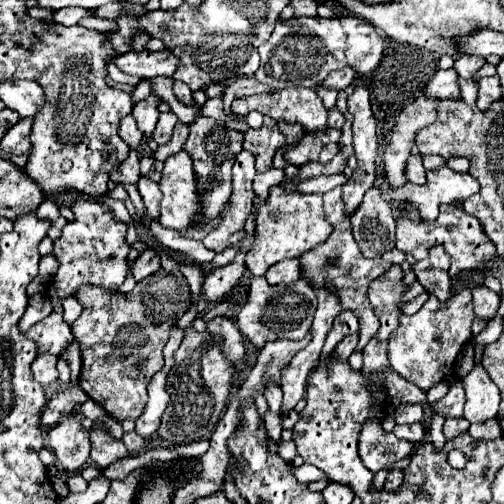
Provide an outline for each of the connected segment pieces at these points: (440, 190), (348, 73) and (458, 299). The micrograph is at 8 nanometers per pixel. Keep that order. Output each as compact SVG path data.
M442 166L442 168L438 168L438 170L430 170L430 172L426 174L426 178L428 178L428 180L426 180L424 186L414 186L414 184L408 182L408 184L404 184L404 186L400 186L400 188L388 188L388 190L384 190L382 196L384 196L384 200L390 204L390 208L402 210L404 206L410 208L410 204L412 204L412 206L418 208L422 222L432 222L432 220L438 216L440 204L452 204L452 202L456 202L456 200L460 200L460 198L466 200L466 198L470 198L472 194L476 194L476 192L480 190L480 184L478 184L470 174L454 172L454 170L448 168L448 166Z
M342 68L338 72L332 72L326 80L324 80L324 88L332 88L332 90L344 90L346 86L352 84L352 80L356 78L356 70L354 68Z
M468 288L456 292L446 302L430 296L426 304L412 316L400 314L400 328L396 328L392 340L388 340L388 360L392 370L404 380L416 384L420 390L428 390L434 384L448 380L454 374L462 346L472 338L472 320L472 294Z

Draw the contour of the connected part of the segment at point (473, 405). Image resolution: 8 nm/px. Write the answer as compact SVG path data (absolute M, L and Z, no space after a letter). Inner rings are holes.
M476 364L462 378L462 384L466 392L464 418L468 422L486 422L490 418L496 418L500 392L498 392L498 386L488 376L488 372L484 372L484 366Z

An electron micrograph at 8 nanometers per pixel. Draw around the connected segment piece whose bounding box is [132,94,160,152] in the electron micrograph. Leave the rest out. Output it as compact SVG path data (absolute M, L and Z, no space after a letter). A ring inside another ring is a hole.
M150 94L148 98L140 100L140 102L134 106L134 110L132 110L132 116L136 118L138 128L142 130L144 140L146 140L146 144L150 146L150 150L152 150L152 152L156 151L158 148L158 144L152 140L152 132L154 132L154 126L156 126L158 114L160 114L160 112L156 110L158 102L160 102L160 98Z

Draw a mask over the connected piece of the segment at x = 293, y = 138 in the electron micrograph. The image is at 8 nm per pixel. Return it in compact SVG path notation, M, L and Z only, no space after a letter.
M282 120L278 122L278 128L280 132L286 136L286 144L298 144L302 140L302 136L306 134L304 128L300 128L300 124L284 124Z

